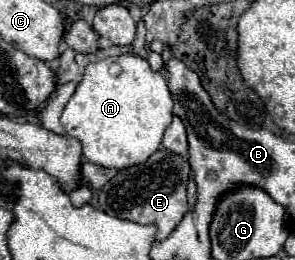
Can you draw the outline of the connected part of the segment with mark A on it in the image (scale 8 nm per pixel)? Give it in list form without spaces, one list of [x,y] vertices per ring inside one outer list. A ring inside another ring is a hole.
[[[134,54],[104,58],[88,64],[82,82],[76,86],[74,96],[68,100],[60,118],[66,134],[82,142],[82,154],[88,162],[118,170],[146,162],[160,148],[162,134],[170,126],[170,120],[172,96],[168,90],[168,80],[160,72],[152,72],[148,62]]]

